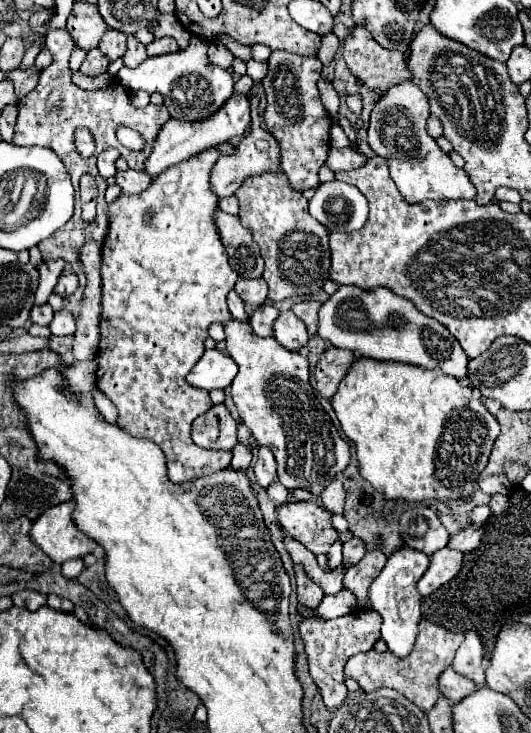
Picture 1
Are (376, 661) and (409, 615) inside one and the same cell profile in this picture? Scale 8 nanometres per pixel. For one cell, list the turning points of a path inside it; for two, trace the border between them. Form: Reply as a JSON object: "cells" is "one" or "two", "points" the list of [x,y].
{"cells":"two","points":[[389,650],[393,652],[393,655],[399,657],[408,656],[414,647],[419,623],[423,617]]}

